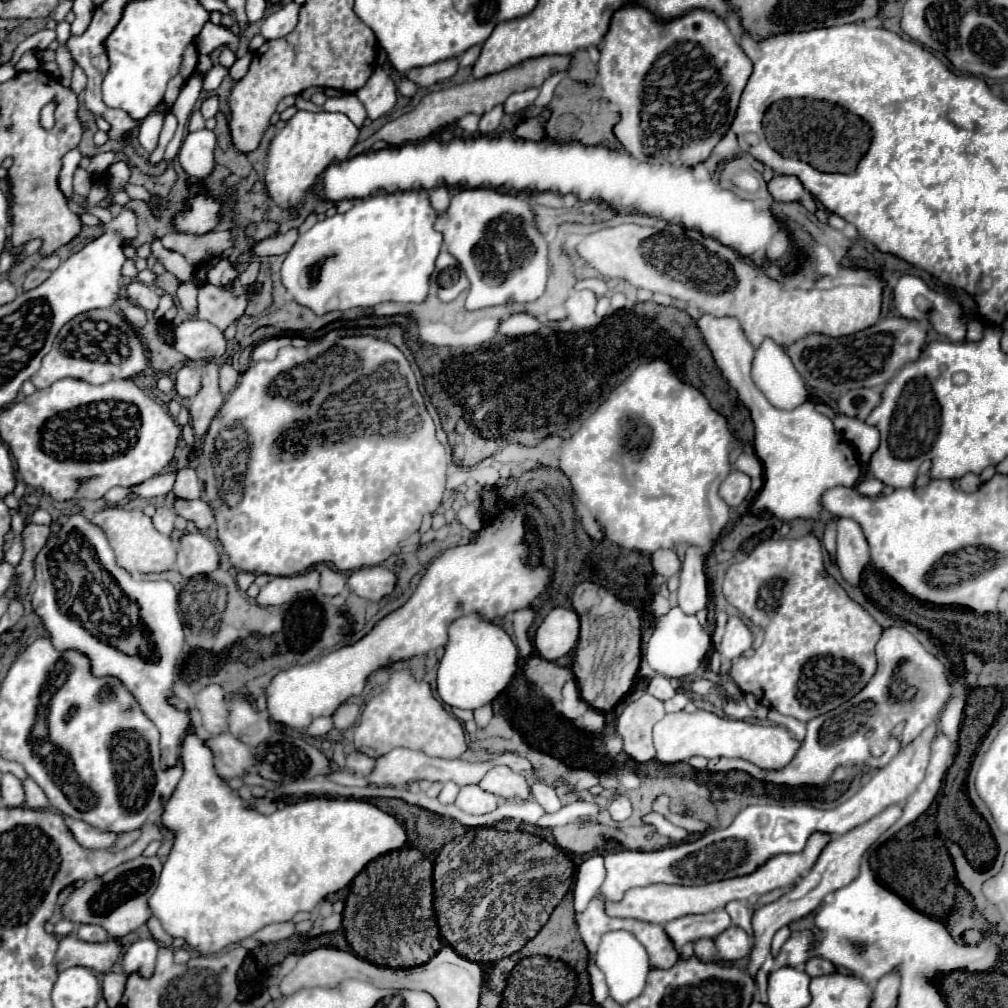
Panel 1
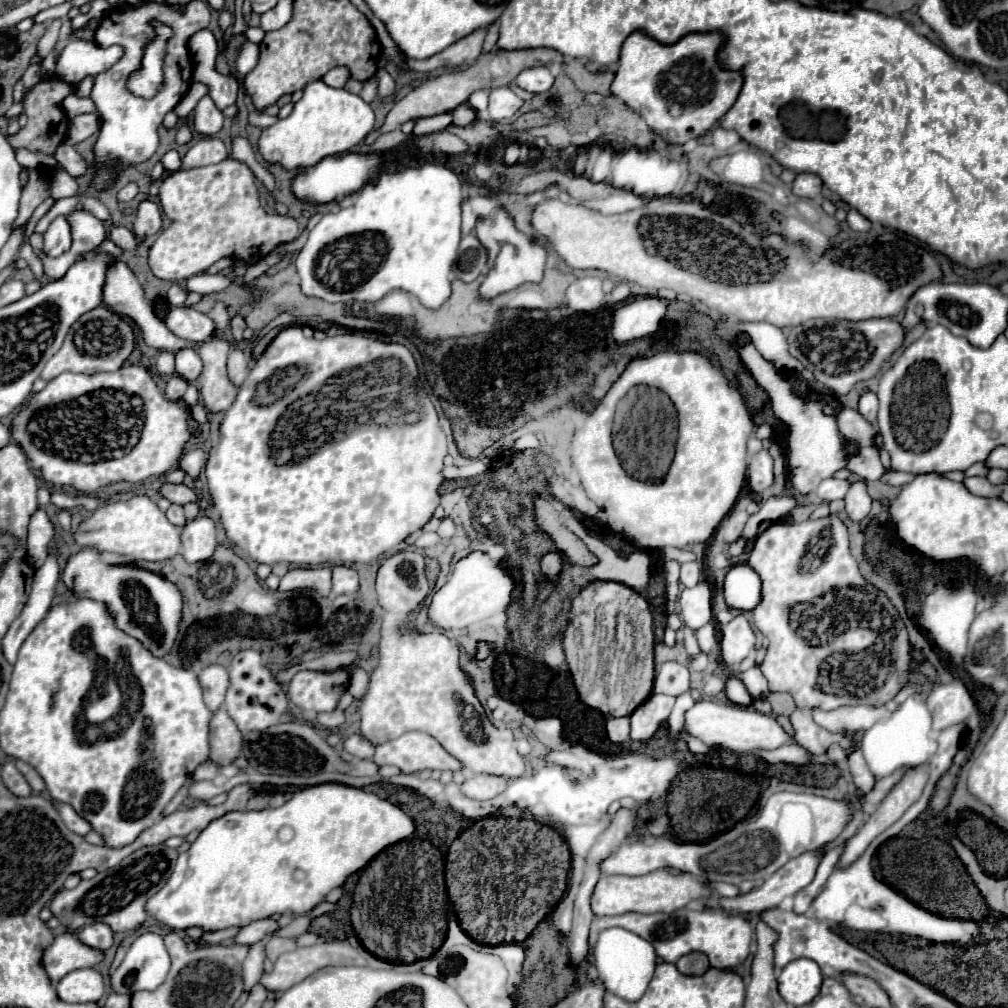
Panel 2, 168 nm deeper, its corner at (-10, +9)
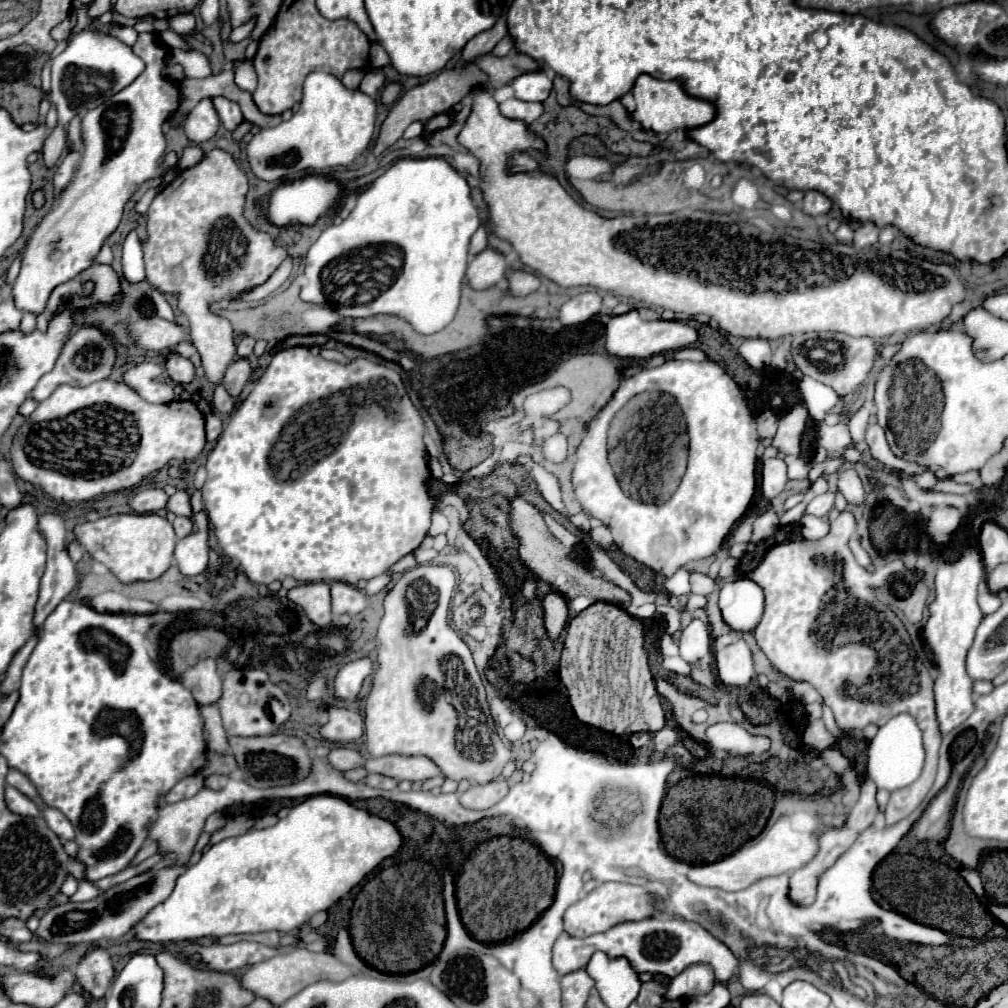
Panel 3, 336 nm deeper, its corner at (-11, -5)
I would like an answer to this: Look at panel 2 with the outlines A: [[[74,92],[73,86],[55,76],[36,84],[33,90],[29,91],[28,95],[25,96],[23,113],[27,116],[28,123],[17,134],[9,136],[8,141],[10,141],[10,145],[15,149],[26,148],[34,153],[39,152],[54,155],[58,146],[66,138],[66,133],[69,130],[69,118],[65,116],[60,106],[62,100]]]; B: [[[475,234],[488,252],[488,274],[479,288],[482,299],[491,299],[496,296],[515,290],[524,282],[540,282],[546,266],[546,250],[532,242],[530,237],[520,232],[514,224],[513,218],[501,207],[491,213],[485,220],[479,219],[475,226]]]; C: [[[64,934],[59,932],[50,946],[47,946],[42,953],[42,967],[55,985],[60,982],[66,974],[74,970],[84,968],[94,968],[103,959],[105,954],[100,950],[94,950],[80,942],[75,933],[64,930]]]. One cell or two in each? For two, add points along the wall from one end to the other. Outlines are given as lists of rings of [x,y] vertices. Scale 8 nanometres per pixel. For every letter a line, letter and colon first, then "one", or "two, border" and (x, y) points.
A: one
B: one
C: one

